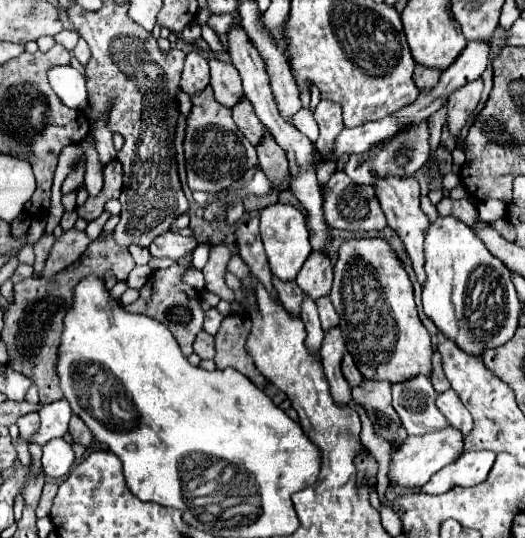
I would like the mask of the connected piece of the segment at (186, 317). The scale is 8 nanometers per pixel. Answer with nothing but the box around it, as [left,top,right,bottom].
[126,266,204,356]

